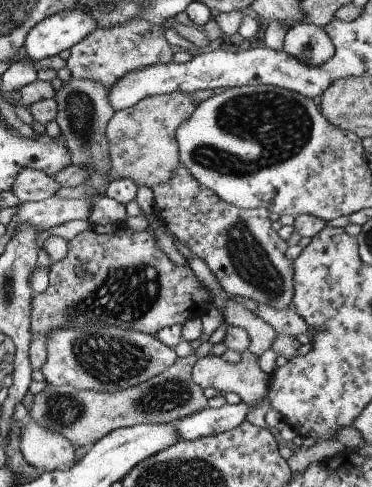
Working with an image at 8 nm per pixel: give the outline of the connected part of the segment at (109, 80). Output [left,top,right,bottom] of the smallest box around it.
[65,18,173,90]

